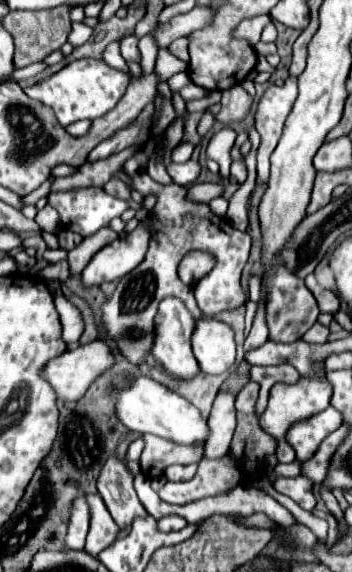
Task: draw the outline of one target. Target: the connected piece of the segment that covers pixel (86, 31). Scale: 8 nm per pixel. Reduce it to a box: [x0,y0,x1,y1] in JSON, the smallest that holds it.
[68,22,94,46]

